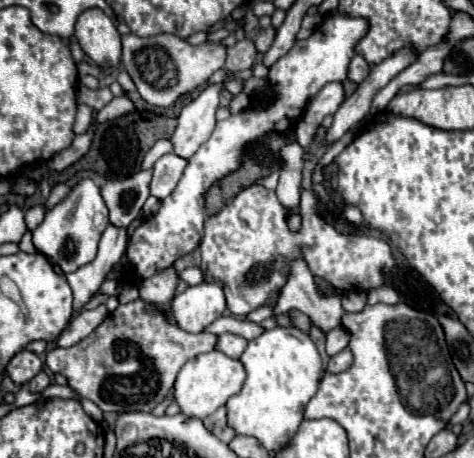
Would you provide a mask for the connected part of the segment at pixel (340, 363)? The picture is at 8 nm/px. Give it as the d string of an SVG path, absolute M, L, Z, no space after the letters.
M344 348L342 352L338 352L336 356L332 356L330 358L330 362L328 362L328 372L334 372L334 374L338 374L338 372L344 372L344 370L348 370L350 368L350 364L352 364L352 352L350 352L350 348Z

